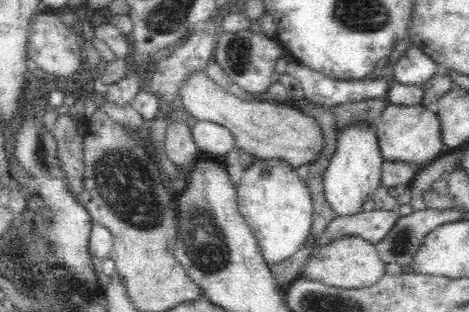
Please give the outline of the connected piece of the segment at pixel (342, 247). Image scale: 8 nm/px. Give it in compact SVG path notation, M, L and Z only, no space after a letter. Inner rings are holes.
M343 237L315 251L315 255L308 258L303 276L331 287L361 289L375 285L385 276L385 265L378 255L376 244L361 237Z

